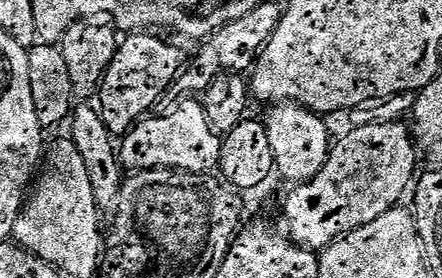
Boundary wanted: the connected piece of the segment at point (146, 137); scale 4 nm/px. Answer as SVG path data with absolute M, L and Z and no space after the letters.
M202 102L183 103L168 115L144 117L122 136L117 151L118 162L129 171L170 167L172 171L192 171L198 175L210 174L219 165L223 140L212 127Z

